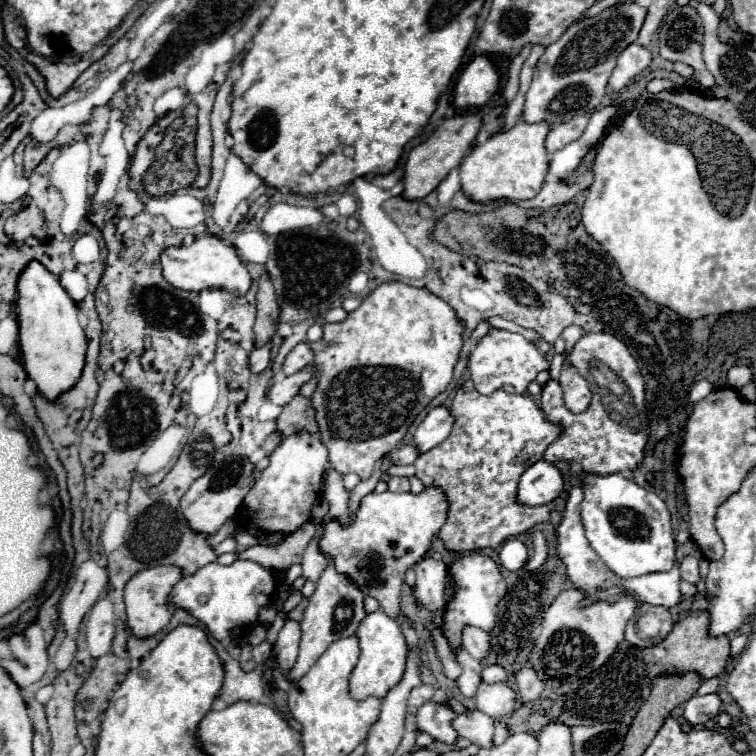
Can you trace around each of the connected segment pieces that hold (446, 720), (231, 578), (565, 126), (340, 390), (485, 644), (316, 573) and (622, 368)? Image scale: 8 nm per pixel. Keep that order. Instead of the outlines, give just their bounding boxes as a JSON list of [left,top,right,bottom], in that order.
[[417,702,457,744],[169,560,275,640],[545,112,589,154],[309,282,463,480],[461,626,489,660],[301,546,329,582],[541,334,649,474]]

